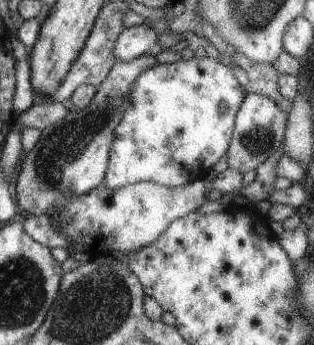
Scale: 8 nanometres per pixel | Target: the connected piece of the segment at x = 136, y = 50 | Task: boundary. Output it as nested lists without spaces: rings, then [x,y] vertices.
[[[139,24],[126,28],[115,45],[117,61],[132,61],[142,54],[160,54],[160,39],[152,27]]]

